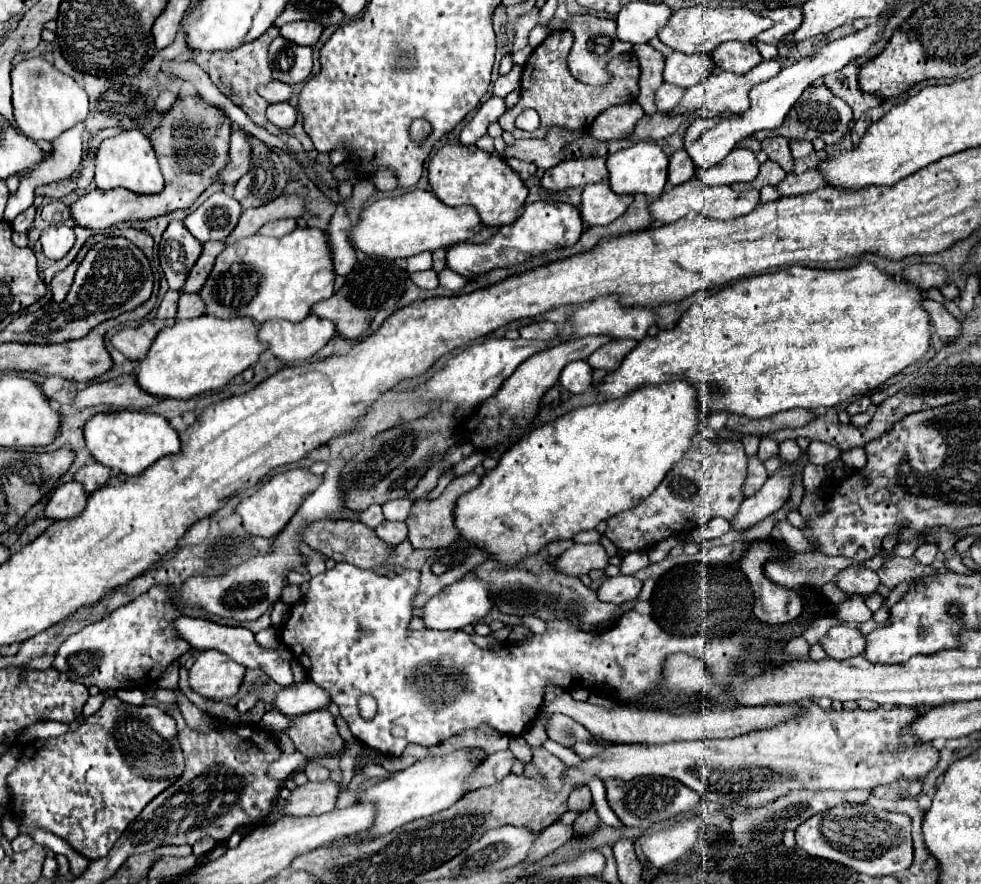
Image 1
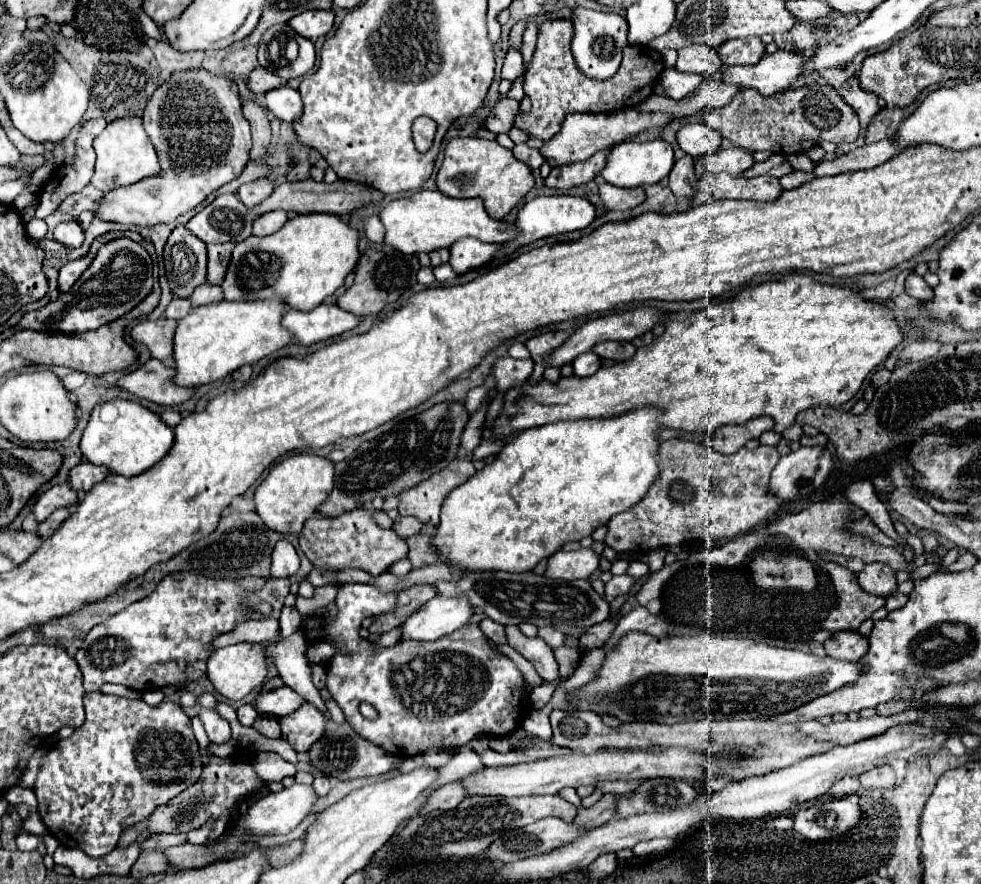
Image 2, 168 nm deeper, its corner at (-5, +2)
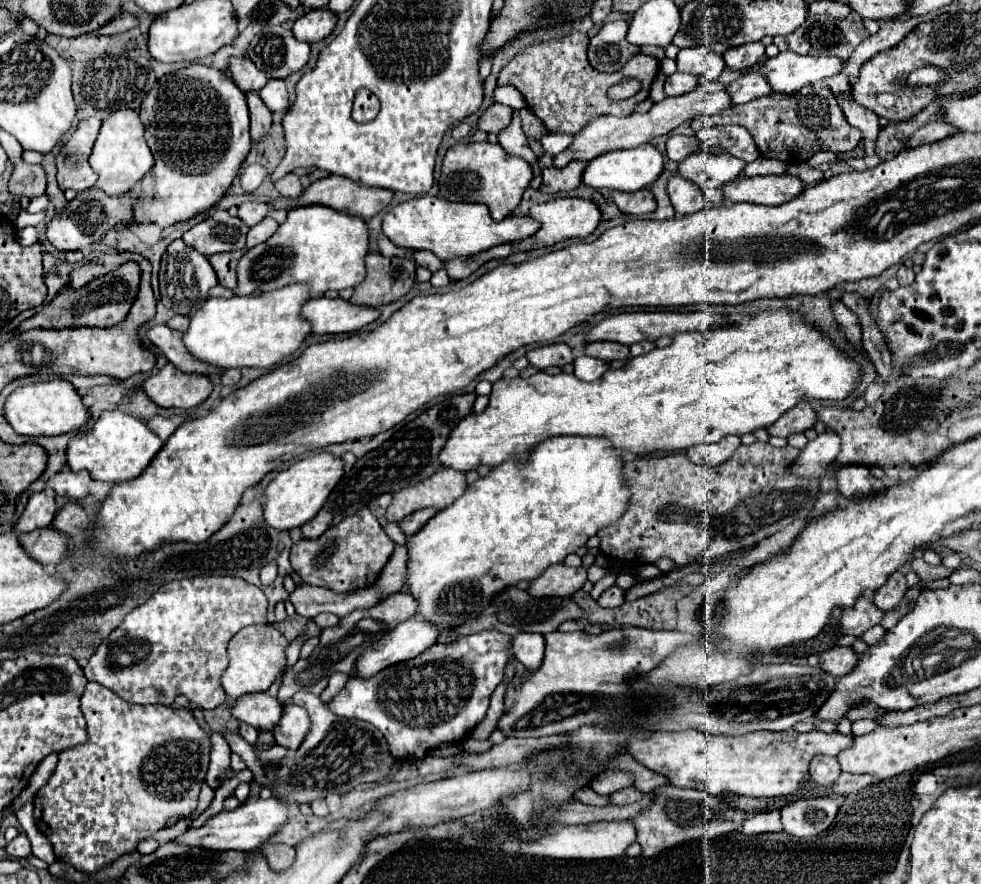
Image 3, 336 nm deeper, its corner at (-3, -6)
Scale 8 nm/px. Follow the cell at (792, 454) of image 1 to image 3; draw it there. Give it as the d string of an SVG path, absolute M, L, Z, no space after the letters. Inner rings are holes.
M801 403L795 409L787 411L783 417L779 417L779 421L775 421L775 425L769 425L767 431L773 437L789 437L793 433L803 433L805 429L815 425L815 409L809 403Z

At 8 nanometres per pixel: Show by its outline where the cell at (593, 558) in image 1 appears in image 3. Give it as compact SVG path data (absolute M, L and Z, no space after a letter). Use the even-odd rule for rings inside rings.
M557 563L547 567L547 571L531 581L527 589L533 597L571 597L577 593L587 581L585 567L569 567L565 563Z

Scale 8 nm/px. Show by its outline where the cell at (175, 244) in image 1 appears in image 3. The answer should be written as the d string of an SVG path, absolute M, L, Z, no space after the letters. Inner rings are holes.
M175 239L167 247L161 259L161 271L159 271L159 291L161 291L161 301L165 307L181 315L191 315L203 307L203 303L207 301L207 291L215 287L217 283L219 283L217 275L213 267L209 265L207 257L199 255L195 249L185 245L183 239Z

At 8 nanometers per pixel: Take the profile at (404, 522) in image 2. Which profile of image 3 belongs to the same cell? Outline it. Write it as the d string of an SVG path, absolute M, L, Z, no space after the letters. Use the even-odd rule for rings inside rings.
M435 509L415 511L415 513L411 513L409 517L405 517L403 521L399 521L399 527L401 527L401 531L403 531L407 537L413 537L417 531L423 529L423 525L425 525L435 513L437 513Z

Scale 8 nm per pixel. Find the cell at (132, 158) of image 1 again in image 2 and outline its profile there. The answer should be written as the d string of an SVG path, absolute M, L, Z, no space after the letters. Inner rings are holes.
M135 115L107 123L101 137L97 137L93 141L93 147L97 153L97 165L95 165L95 175L91 179L91 185L101 189L103 193L107 193L115 187L133 185L145 177L157 175L161 171L153 143L149 141L149 137L141 125L141 119Z

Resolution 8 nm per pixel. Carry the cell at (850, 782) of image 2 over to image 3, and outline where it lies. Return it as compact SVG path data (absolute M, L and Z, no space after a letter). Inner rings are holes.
M815 757L811 763L811 779L823 789L833 785L839 773L841 773L841 767L835 757L819 757L819 759Z

